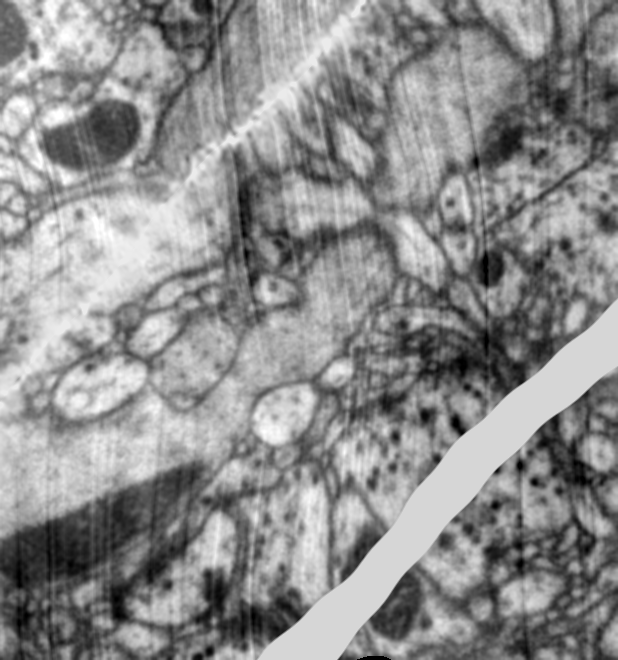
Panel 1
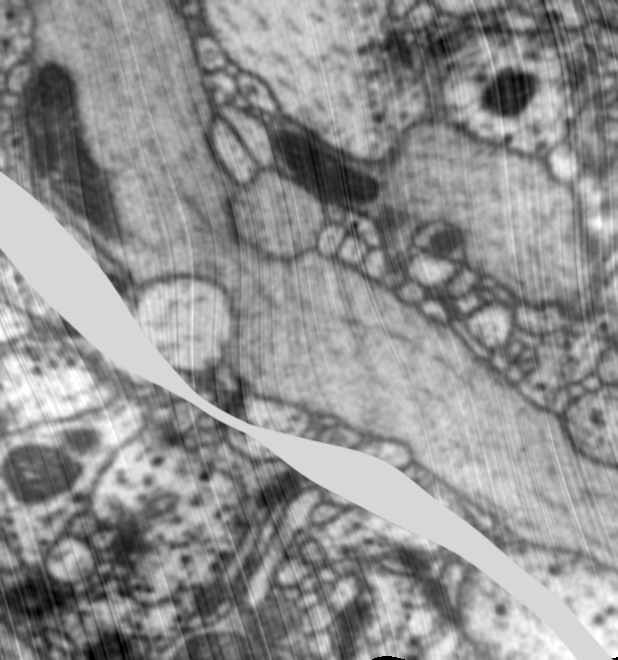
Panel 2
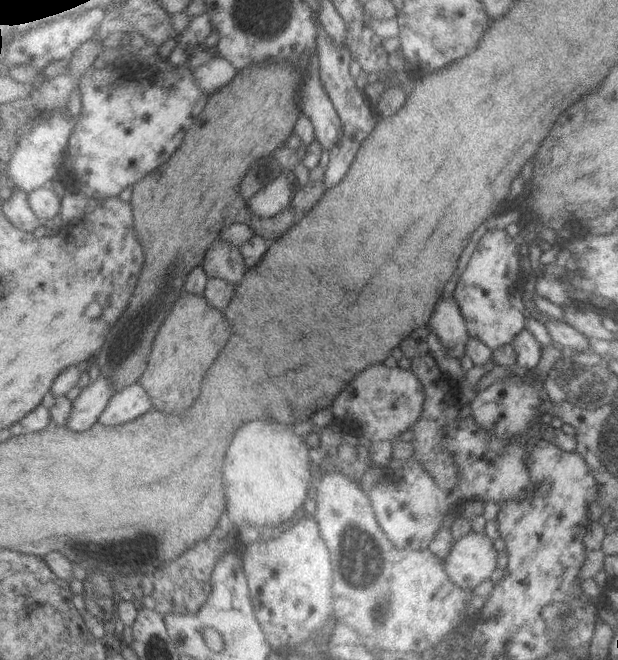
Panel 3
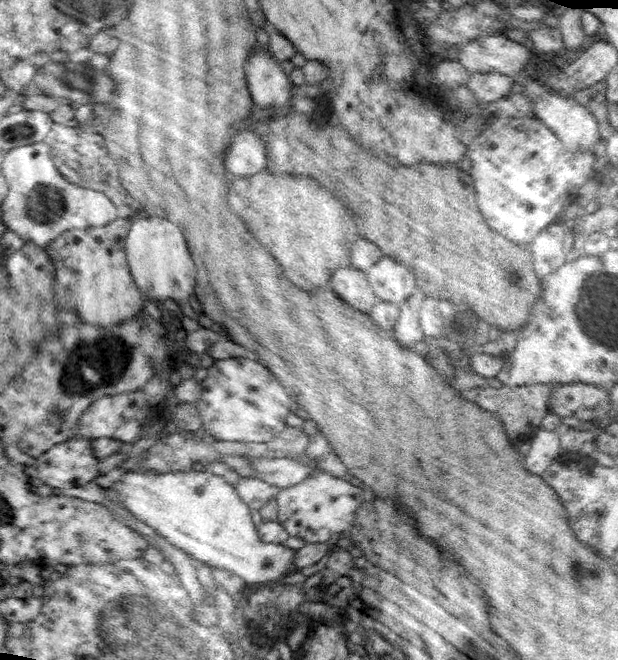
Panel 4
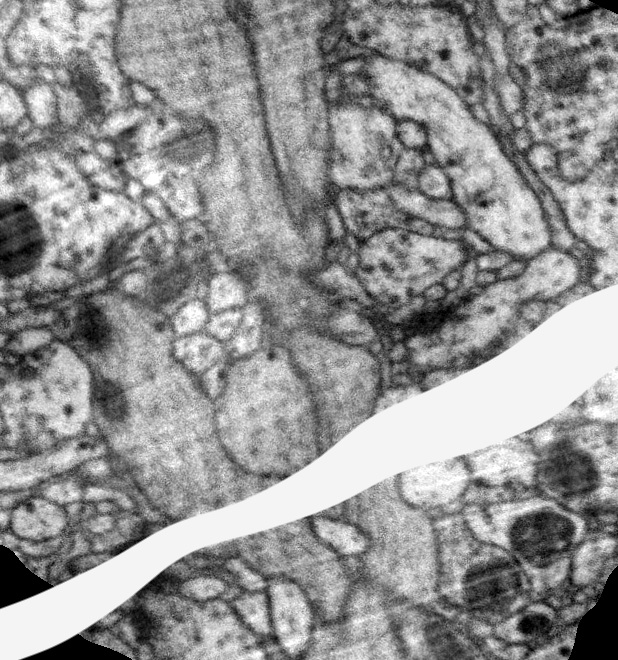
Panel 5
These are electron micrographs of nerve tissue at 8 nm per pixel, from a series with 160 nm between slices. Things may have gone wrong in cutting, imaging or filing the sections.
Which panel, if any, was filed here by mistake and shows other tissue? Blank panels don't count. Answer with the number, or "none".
none

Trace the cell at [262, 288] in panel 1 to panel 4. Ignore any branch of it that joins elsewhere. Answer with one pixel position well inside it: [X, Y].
[390, 281]

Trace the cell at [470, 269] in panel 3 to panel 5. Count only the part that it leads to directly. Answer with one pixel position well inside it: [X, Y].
[364, 146]

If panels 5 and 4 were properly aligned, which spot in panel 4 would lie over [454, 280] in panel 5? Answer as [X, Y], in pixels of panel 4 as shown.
[179, 408]

